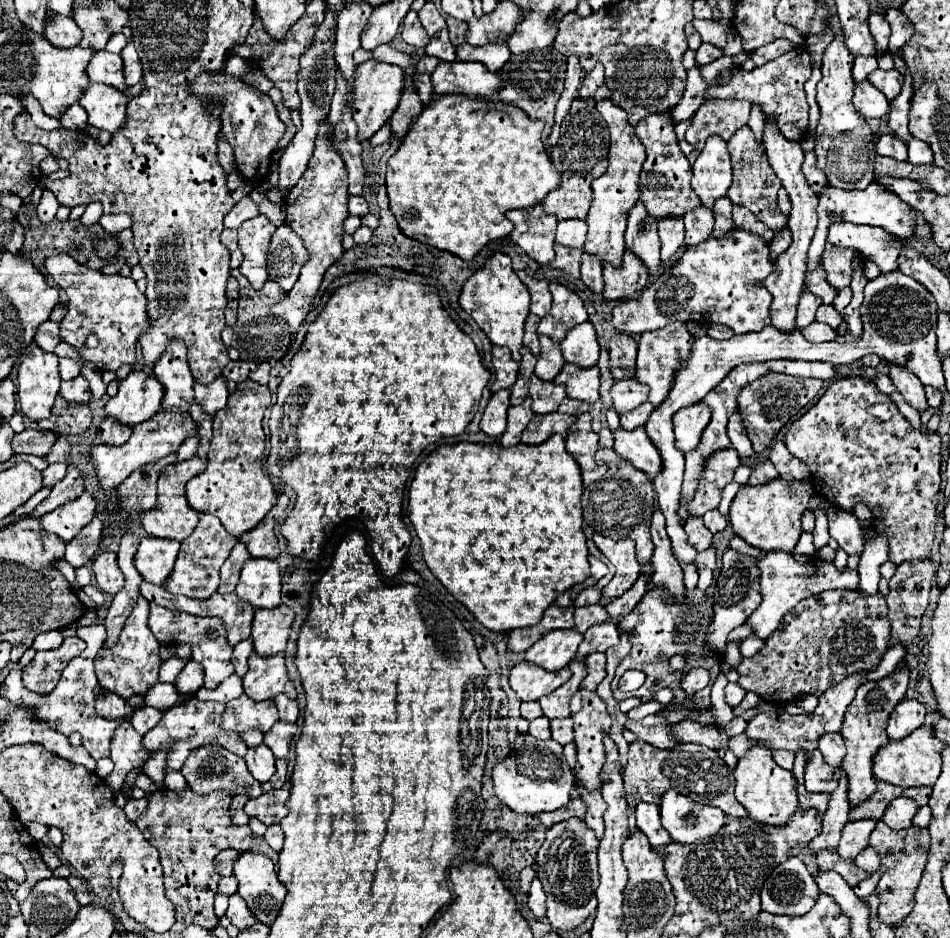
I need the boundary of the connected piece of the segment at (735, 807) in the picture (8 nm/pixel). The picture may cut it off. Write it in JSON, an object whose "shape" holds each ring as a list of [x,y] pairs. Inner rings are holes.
{"shape":[[[635,741],[629,745],[627,757],[629,763],[623,773],[623,781],[625,781],[625,797],[629,807],[635,807],[641,801],[659,803],[663,791],[675,789],[691,797],[695,803],[723,809],[725,815],[747,817],[747,809],[741,803],[737,803],[733,795],[733,781],[729,781],[729,767],[709,765],[707,747],[687,743],[687,745],[675,745],[673,749],[657,749],[643,741]]]}

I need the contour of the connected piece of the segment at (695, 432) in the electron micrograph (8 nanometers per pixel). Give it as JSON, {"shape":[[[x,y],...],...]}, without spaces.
{"shape":[[[703,401],[693,403],[691,407],[683,407],[683,411],[677,411],[673,415],[673,429],[677,437],[675,445],[683,453],[695,449],[701,439],[701,431],[707,427],[709,421],[711,421],[711,409]]]}

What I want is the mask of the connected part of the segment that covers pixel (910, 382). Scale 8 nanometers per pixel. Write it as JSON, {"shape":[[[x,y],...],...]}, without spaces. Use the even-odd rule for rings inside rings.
{"shape":[[[889,365],[889,377],[913,409],[917,409],[917,411],[927,409],[923,383],[919,383],[919,379],[911,371],[907,371],[905,367],[899,367],[899,365]]]}

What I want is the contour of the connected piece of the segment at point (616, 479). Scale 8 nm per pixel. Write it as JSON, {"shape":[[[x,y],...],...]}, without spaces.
{"shape":[[[617,457],[611,461],[605,461],[607,473],[603,479],[591,483],[591,487],[585,487],[581,505],[583,505],[583,519],[585,525],[593,525],[597,533],[611,537],[611,539],[633,539],[637,543],[637,559],[639,561],[649,561],[653,555],[653,543],[651,535],[647,531],[651,523],[651,513],[653,513],[653,485],[651,479],[631,467],[627,459]]]}

